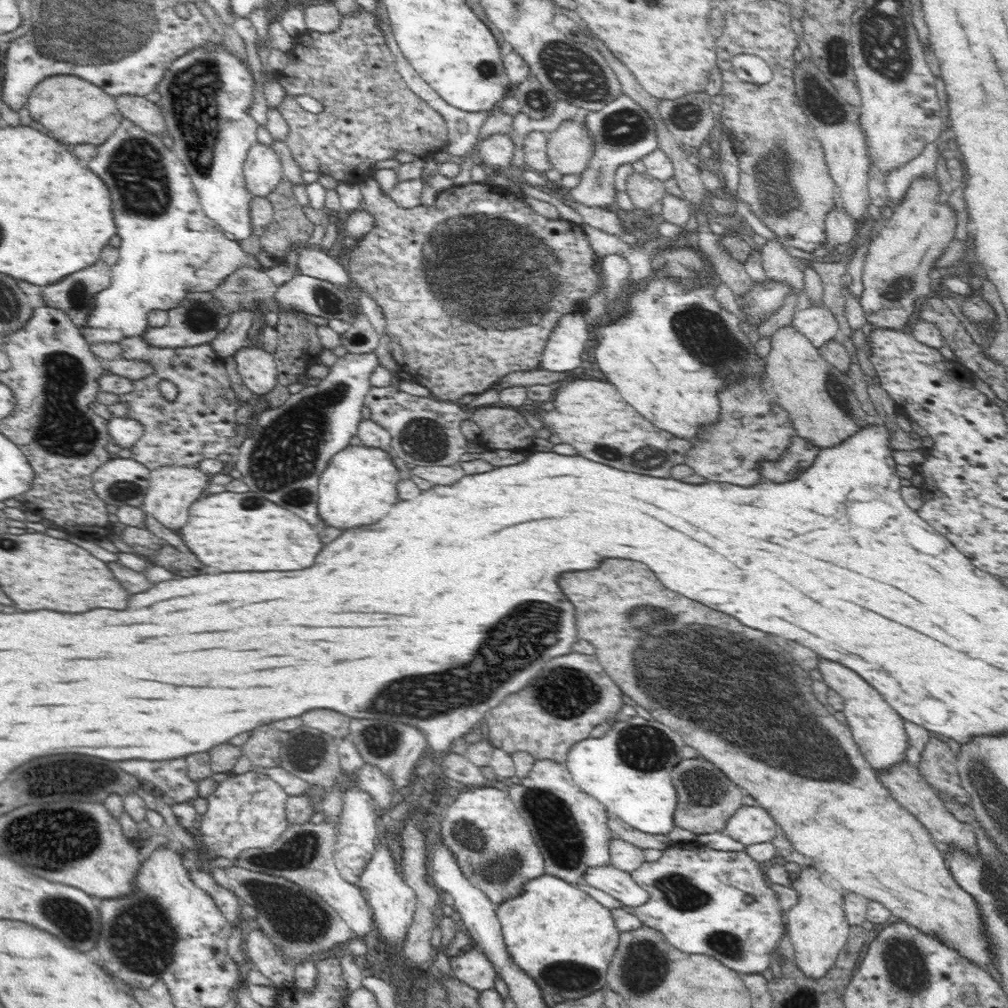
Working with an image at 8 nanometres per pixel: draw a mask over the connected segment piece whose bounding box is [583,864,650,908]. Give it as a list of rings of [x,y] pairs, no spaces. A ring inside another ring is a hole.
[[[614,865],[592,866],[583,877],[585,884],[608,893],[623,906],[640,907],[650,899],[649,893],[636,883],[630,873]]]

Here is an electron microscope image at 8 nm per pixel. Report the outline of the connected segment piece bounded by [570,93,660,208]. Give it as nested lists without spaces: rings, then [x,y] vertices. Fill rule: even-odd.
[[[624,93],[604,108],[590,112],[584,118],[584,123],[593,140],[593,155],[584,172],[580,174],[580,184],[572,188],[570,193],[577,202],[605,208],[610,204],[616,204],[616,170],[622,164],[632,164],[660,148],[659,140],[656,138],[656,125],[650,113]]]

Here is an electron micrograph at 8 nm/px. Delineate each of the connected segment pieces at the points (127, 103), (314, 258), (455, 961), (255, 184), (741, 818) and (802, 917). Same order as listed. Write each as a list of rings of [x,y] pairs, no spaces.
[[[121,94],[115,97],[115,101],[123,117],[130,119],[146,132],[160,136],[168,135],[166,121],[159,104],[146,97]]]
[[[316,245],[309,247],[297,247],[294,250],[298,253],[297,266],[302,274],[331,282],[336,286],[346,289],[351,276],[344,265],[337,262]]]
[[[473,945],[449,960],[452,974],[460,982],[479,992],[494,988],[495,970],[483,952]]]
[[[256,141],[248,150],[244,177],[252,196],[268,196],[284,179],[279,154],[271,146]]]
[[[760,805],[741,806],[728,820],[724,833],[746,846],[771,841],[778,832],[776,821]]]
[[[804,868],[792,876],[792,888],[798,894],[798,903],[784,912],[790,941],[794,948],[795,965],[807,978],[822,978],[834,967],[840,951],[846,944],[850,925],[844,914],[844,896],[832,886],[826,876],[816,868]]]

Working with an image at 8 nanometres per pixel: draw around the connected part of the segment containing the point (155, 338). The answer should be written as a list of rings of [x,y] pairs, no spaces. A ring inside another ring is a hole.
[[[188,292],[188,296],[172,310],[168,310],[168,324],[162,327],[148,327],[141,337],[154,348],[182,348],[209,343],[228,326],[231,312],[209,292]]]

